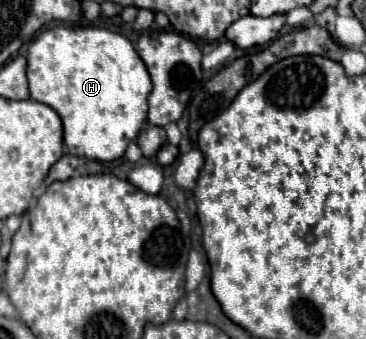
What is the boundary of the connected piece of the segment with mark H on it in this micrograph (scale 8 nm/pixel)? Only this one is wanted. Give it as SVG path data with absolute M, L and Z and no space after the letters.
M52 27L38 35L28 47L28 85L34 101L52 107L60 115L66 151L94 161L114 161L126 153L128 143L138 137L146 121L146 99L152 89L148 69L144 69L134 45L124 35L102 27Z

